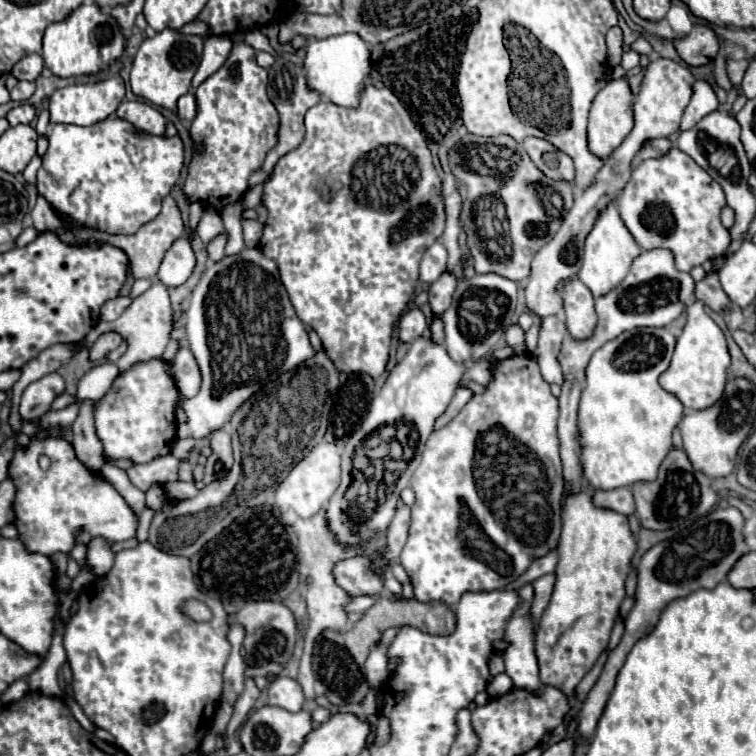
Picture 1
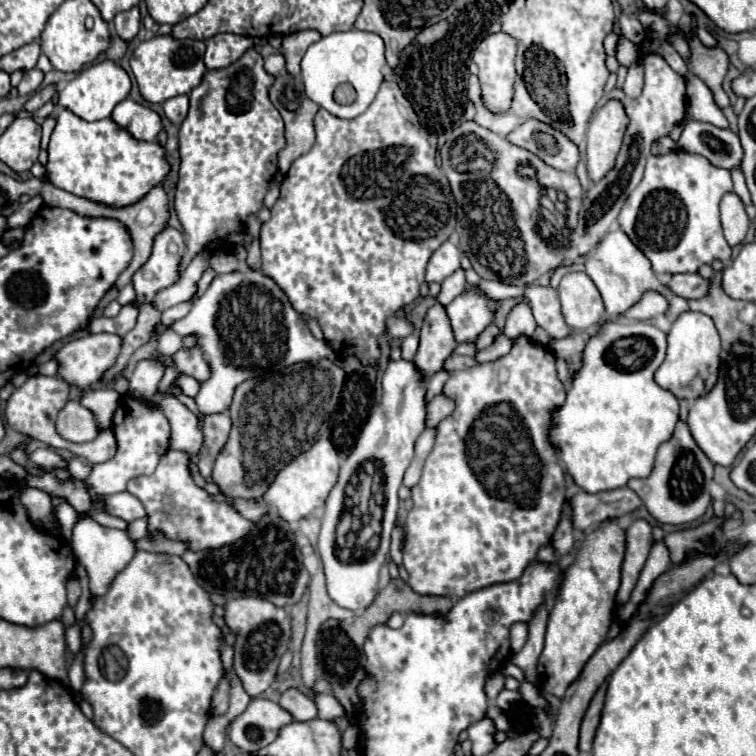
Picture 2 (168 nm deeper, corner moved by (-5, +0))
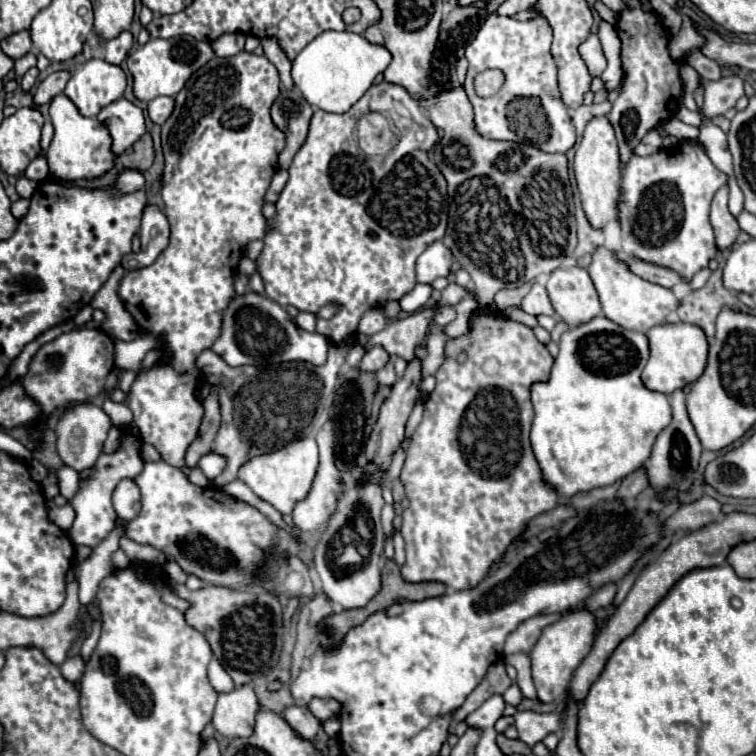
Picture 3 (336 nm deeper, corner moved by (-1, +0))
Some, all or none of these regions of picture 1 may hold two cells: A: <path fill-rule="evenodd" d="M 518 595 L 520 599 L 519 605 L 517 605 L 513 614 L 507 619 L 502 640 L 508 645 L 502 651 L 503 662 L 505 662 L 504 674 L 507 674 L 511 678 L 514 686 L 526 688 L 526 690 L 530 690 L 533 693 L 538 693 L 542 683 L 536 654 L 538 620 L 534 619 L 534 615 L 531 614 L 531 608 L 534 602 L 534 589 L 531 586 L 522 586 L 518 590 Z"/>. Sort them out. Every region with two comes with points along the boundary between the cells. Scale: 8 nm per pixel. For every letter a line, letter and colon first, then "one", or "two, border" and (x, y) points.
A: one

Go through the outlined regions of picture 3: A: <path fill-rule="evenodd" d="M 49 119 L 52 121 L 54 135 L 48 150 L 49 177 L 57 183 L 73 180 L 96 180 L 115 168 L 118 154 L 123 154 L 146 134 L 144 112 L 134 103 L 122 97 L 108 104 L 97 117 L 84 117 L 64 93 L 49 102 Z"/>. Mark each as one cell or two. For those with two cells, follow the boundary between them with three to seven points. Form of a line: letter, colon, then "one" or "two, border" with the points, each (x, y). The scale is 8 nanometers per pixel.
A: two, border (97, 117), (111, 136), (111, 147), (117, 155)

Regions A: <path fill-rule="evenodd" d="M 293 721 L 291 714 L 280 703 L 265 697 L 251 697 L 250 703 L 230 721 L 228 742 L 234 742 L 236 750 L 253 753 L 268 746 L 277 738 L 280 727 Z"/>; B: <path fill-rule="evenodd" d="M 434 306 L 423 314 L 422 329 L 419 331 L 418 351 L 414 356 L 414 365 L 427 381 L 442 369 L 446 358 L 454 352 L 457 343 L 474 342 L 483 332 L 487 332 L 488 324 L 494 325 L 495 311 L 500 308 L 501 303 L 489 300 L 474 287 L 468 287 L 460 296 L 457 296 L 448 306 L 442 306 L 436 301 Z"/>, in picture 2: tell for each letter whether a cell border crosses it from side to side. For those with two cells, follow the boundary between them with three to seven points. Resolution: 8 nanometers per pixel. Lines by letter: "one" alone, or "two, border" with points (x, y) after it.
A: one
B: two, border (445, 306), (444, 312), (454, 339), (457, 342)

